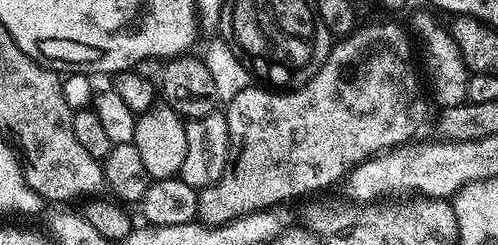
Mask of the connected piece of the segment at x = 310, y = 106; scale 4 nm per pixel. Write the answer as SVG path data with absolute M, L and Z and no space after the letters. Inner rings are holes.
M367 24L364 28L363 25L356 27L355 31L332 43L327 61L308 84L303 84L294 90L272 90L267 86L252 86L241 90L241 94L237 94L237 98L226 101L225 115L229 126L231 159L227 169L221 174L221 178L217 178L217 182L213 182L208 188L198 189L198 219L204 224L224 224L229 220L234 220L237 216L260 212L263 208L273 208L284 202L291 202L287 200L293 199L294 196L303 196L306 192L319 192L322 188L329 187L330 184L338 185L343 177L352 172L362 160L367 160L370 156L377 156L388 148L398 148L399 145L408 143L414 137L411 135L422 126L423 119L427 116L427 100L423 97L422 86L419 85L421 76L417 71L416 57L414 56L415 60L411 57L412 37L404 25L403 28L399 24Z

